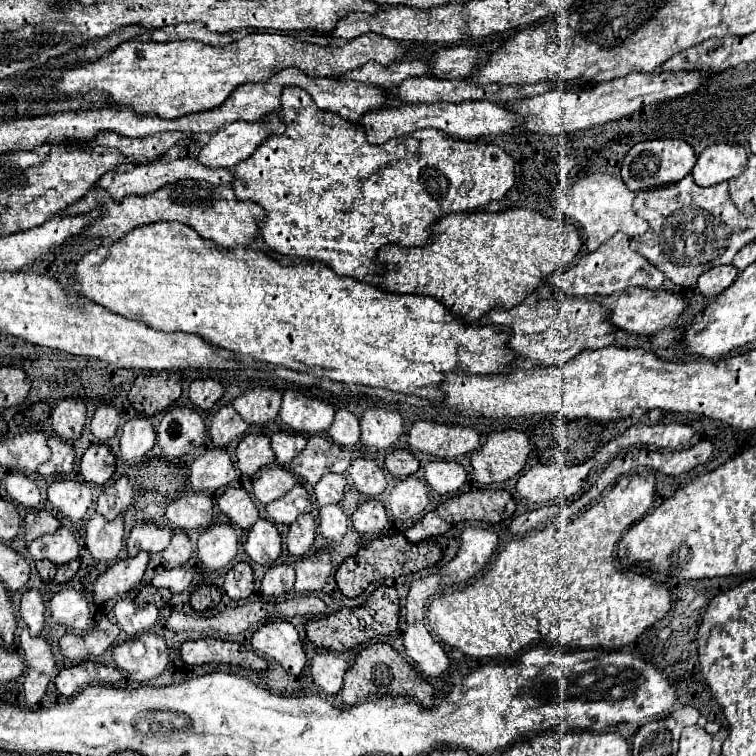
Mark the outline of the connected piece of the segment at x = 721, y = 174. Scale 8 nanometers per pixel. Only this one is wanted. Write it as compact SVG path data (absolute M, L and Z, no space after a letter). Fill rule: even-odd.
M714 144L704 148L692 170L692 178L698 186L714 186L718 182L728 182L744 172L748 164L748 154L738 144Z

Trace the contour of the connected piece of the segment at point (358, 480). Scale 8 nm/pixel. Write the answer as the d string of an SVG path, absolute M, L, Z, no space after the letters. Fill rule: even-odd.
M368 458L354 460L348 474L350 474L354 486L370 498L376 498L386 488L386 474L374 460L368 460Z

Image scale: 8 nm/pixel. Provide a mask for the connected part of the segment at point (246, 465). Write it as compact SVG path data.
M248 434L238 444L236 458L238 458L240 472L246 476L254 476L256 472L260 472L260 468L274 462L274 454L270 450L270 438L258 436L258 434Z

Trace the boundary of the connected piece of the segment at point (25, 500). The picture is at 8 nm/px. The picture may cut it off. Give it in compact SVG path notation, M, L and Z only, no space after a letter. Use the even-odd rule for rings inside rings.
M8 474L4 480L4 490L12 502L16 502L28 510L36 508L42 500L40 490L34 484L34 480L26 478L24 474Z

